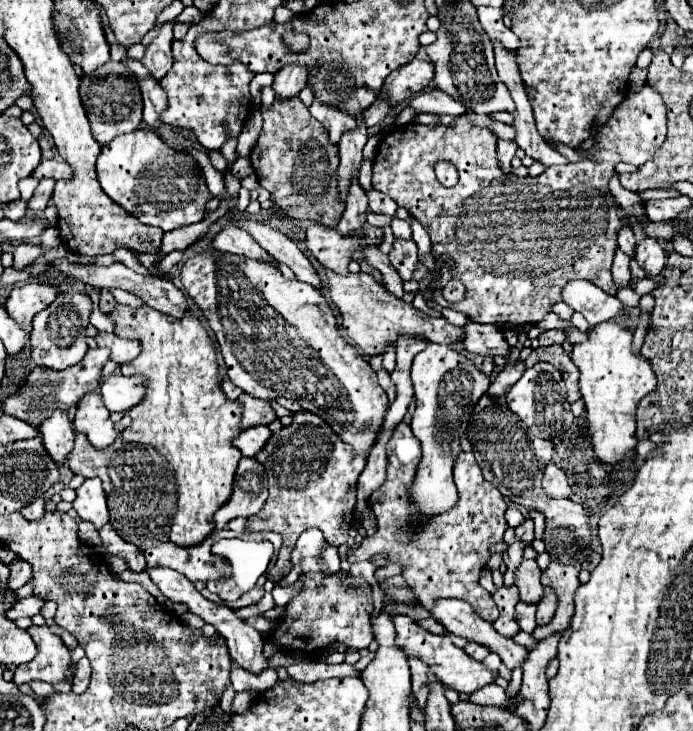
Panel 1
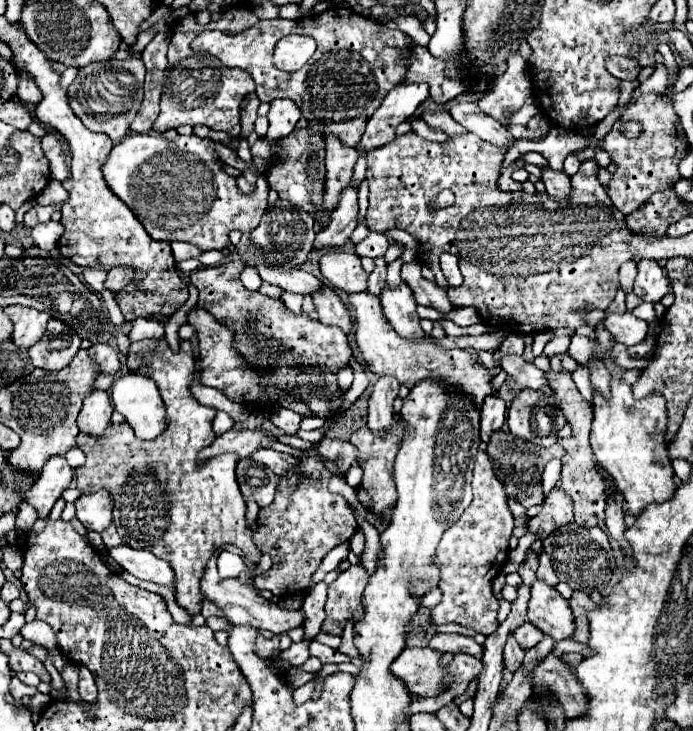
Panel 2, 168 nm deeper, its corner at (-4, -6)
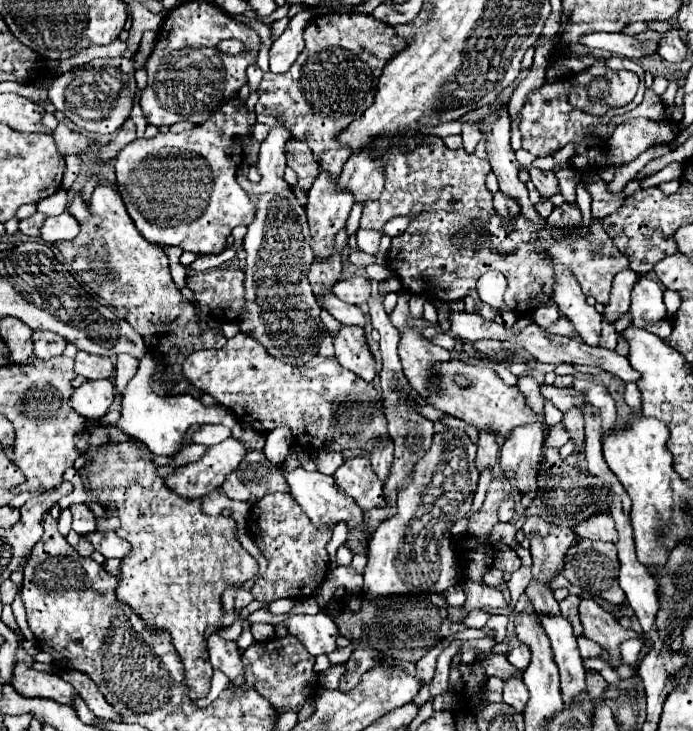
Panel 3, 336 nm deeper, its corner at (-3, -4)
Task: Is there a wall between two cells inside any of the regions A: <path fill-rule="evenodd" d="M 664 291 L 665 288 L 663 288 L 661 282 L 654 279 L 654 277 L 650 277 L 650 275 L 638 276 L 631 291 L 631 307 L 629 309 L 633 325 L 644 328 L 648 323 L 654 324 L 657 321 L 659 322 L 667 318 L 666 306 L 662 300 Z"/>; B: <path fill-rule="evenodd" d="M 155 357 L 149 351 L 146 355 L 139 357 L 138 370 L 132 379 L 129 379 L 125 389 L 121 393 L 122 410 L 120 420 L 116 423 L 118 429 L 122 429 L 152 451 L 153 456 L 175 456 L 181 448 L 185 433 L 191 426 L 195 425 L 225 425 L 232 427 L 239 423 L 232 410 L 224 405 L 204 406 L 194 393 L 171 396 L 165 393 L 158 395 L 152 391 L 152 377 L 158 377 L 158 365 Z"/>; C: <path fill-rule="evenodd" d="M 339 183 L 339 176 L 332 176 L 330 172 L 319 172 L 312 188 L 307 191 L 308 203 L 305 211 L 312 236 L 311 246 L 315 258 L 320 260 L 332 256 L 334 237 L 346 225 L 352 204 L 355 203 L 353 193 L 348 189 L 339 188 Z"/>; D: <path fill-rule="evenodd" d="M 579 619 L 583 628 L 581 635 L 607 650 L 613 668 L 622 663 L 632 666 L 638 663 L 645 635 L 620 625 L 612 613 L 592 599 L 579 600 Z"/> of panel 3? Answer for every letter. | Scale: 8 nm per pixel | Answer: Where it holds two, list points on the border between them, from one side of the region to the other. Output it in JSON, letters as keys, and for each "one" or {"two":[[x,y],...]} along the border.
{"A":"one","B":"one","C":"one","D":{"two":[[639,635],[628,638],[619,645],[619,657],[622,662]]}}

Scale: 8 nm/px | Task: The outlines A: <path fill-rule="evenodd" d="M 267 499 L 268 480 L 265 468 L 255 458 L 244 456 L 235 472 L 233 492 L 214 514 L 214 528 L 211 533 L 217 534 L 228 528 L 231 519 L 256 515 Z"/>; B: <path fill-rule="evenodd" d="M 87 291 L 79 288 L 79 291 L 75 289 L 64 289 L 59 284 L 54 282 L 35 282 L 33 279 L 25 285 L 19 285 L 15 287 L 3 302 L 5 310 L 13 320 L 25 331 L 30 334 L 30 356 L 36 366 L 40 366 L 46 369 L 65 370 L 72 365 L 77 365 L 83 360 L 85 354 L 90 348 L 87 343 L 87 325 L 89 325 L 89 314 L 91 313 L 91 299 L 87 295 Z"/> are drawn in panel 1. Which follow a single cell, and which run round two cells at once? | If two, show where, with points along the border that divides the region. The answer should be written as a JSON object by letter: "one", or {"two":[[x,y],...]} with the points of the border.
{"A":"one","B":{"two":[[61,288],[56,297],[32,318],[30,334]]}}

